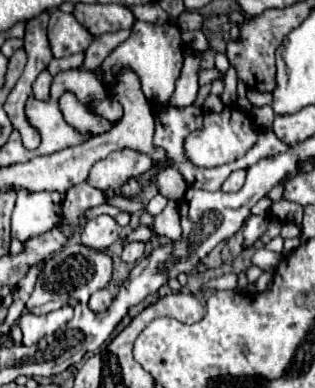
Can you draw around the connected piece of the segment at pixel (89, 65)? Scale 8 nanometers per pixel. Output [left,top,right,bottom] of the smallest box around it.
[80,30,130,70]

